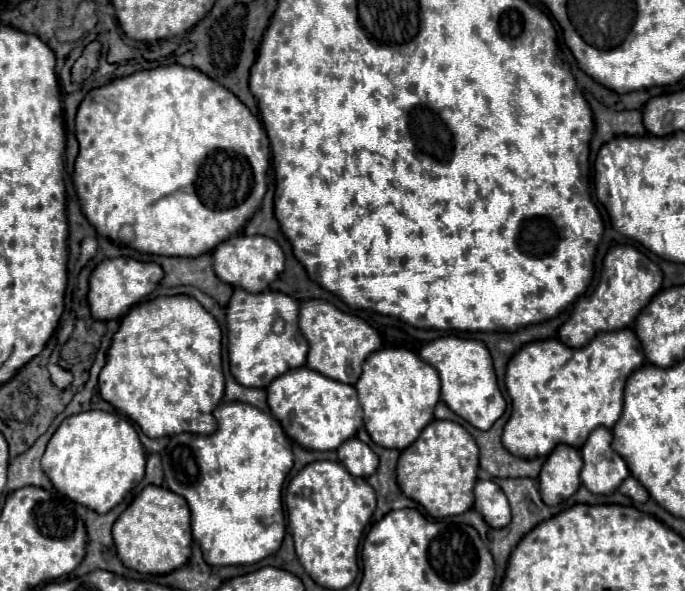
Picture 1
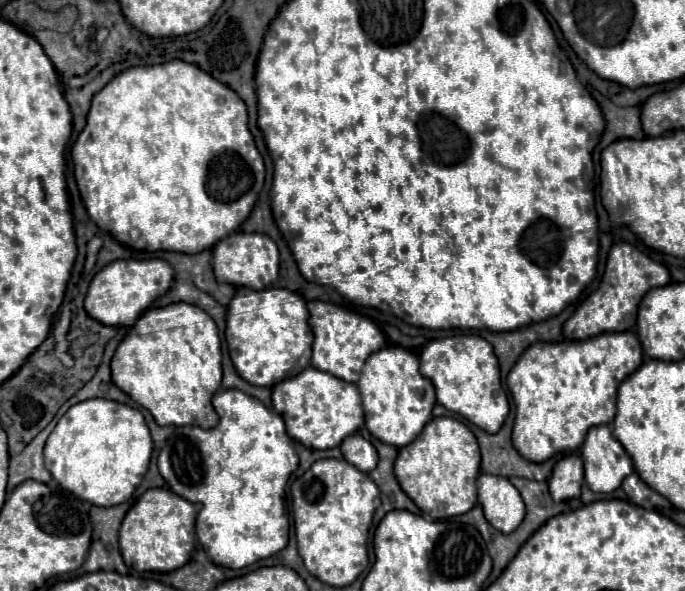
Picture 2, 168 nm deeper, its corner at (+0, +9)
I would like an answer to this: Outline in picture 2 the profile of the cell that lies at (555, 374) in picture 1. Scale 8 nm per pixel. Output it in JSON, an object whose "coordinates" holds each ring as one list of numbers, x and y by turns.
{"coordinates":[[604,332,584,342,536,342,512,366,506,386,516,404,512,444,530,462,544,462,558,452,576,452,592,426,610,424,616,416,616,386,642,364,642,346,634,332]]}

